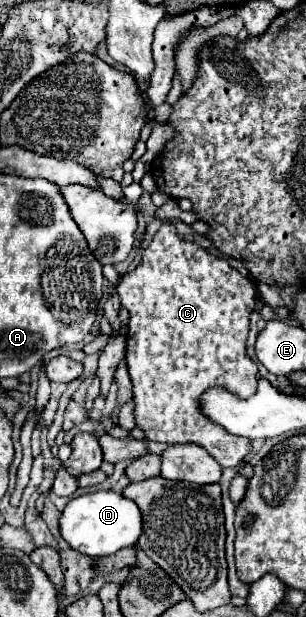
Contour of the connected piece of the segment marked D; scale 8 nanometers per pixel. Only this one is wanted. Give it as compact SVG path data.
M97 490L71 498L61 514L61 536L81 554L101 558L137 544L141 536L141 512L137 504L113 490Z

